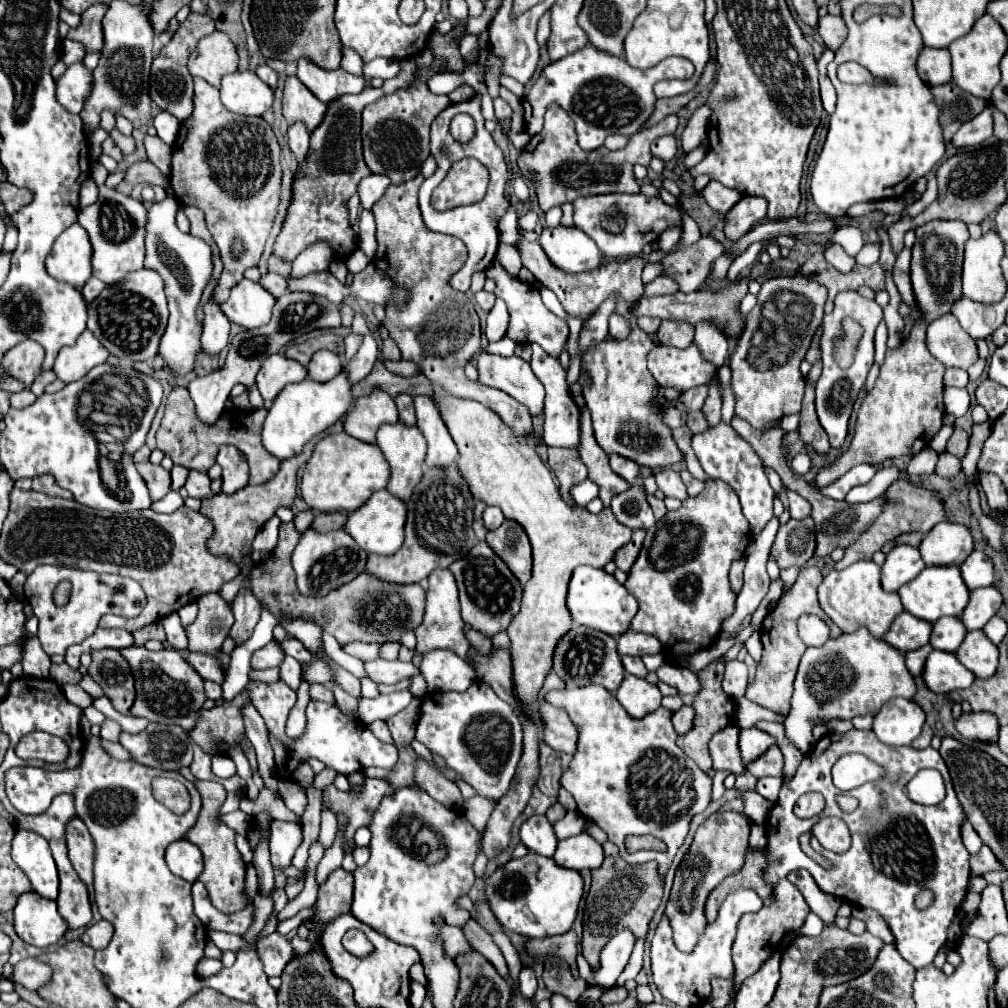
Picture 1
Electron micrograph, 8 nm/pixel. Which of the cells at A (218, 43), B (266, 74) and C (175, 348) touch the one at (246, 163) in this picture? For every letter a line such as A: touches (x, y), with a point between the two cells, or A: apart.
A: touches (206, 81)
B: apart
C: touches (177, 200)

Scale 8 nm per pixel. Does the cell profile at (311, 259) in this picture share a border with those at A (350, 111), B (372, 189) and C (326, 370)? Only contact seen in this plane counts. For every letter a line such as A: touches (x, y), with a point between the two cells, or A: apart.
A: touches (315, 242)
B: apart
C: apart

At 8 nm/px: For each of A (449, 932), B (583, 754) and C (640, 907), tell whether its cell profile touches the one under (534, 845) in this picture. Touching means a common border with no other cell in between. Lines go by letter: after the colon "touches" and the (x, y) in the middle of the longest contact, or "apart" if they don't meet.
A: apart
B: apart
C: apart

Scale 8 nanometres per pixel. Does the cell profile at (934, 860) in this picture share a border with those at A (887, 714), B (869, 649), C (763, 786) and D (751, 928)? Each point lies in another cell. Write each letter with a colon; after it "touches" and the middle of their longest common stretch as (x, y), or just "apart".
A: touches (884, 742)
B: touches (811, 748)
C: touches (778, 794)
D: touches (778, 882)

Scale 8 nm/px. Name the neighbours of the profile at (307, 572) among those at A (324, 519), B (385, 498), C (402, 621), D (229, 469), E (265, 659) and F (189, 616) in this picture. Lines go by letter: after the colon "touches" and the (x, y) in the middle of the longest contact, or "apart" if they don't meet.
A: touches (324, 532)
B: touches (355, 540)
C: touches (295, 577)
D: apart
E: apart
F: apart

